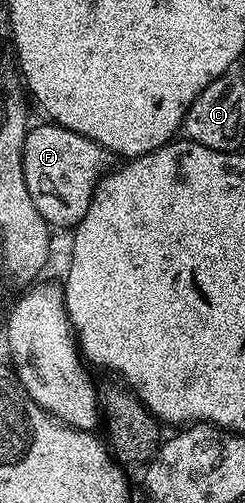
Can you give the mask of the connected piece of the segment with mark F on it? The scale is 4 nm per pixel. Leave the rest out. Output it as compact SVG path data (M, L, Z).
M51 122L43 123L37 128L36 125L29 127L26 134L22 150L22 174L26 178L26 190L30 190L30 198L34 198L38 214L42 214L49 226L72 230L86 214L96 185L109 171L110 153L82 134L74 134Z

